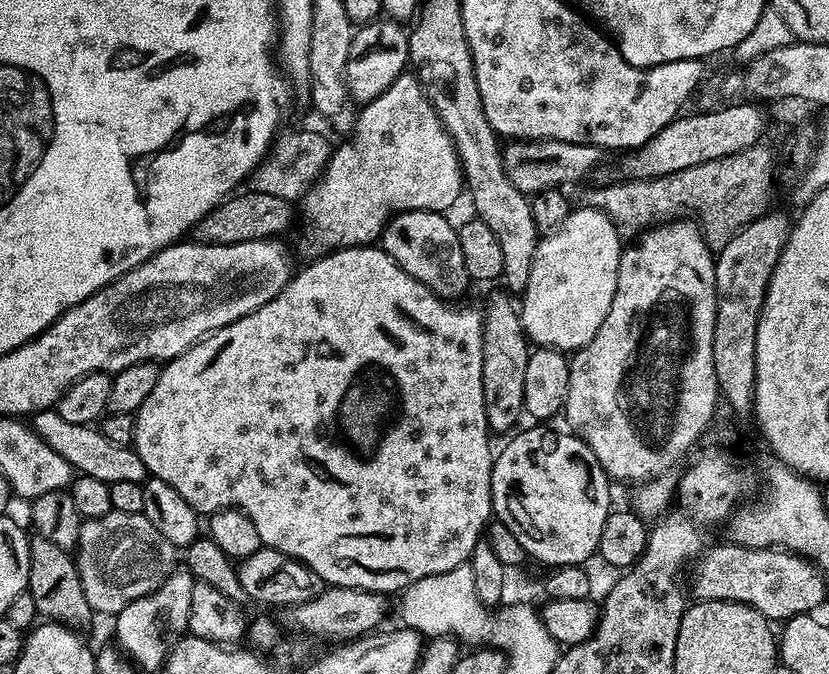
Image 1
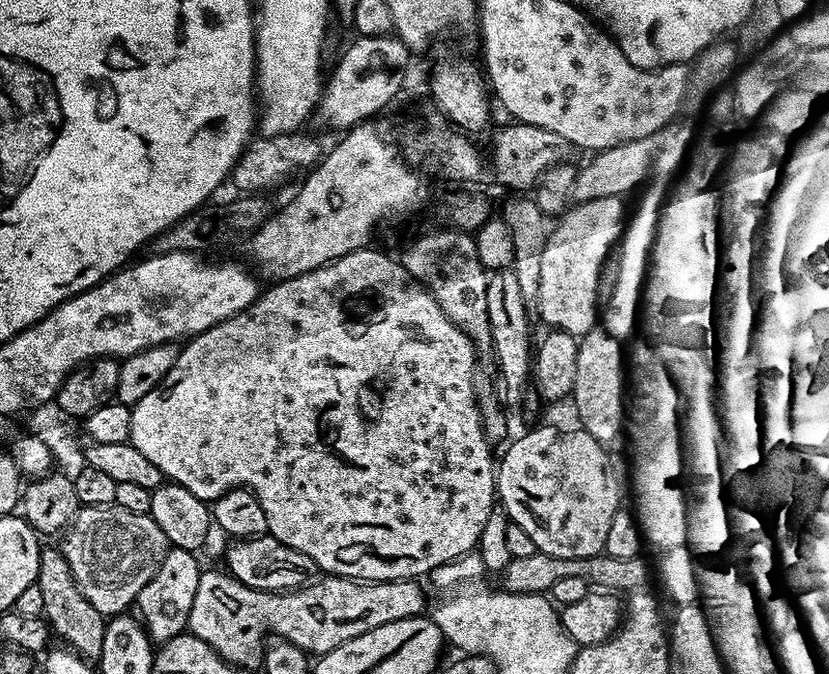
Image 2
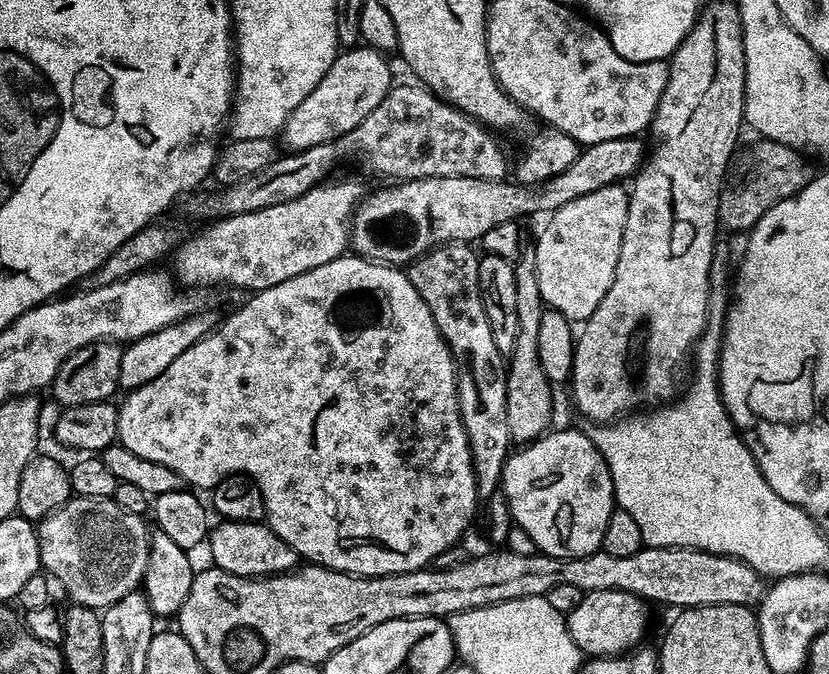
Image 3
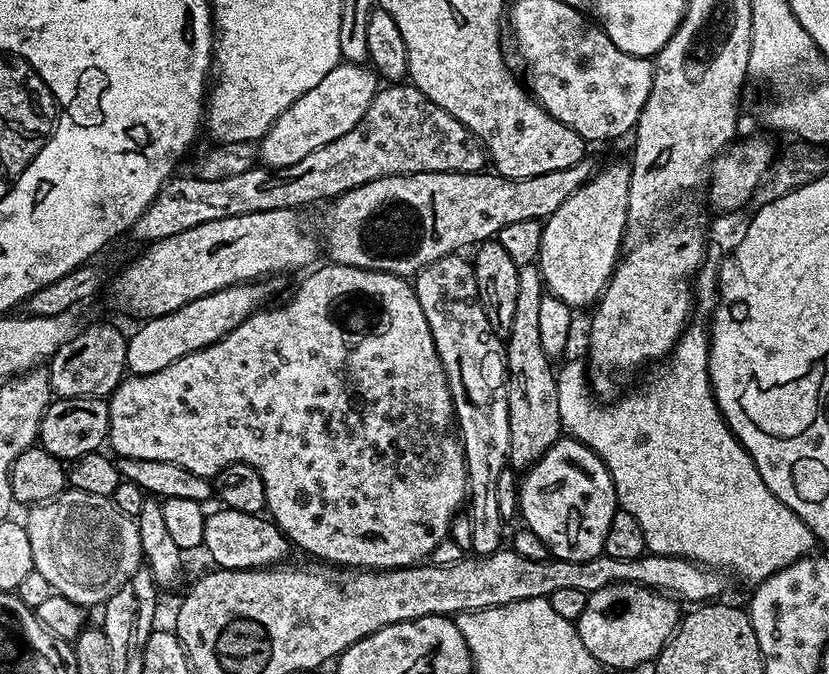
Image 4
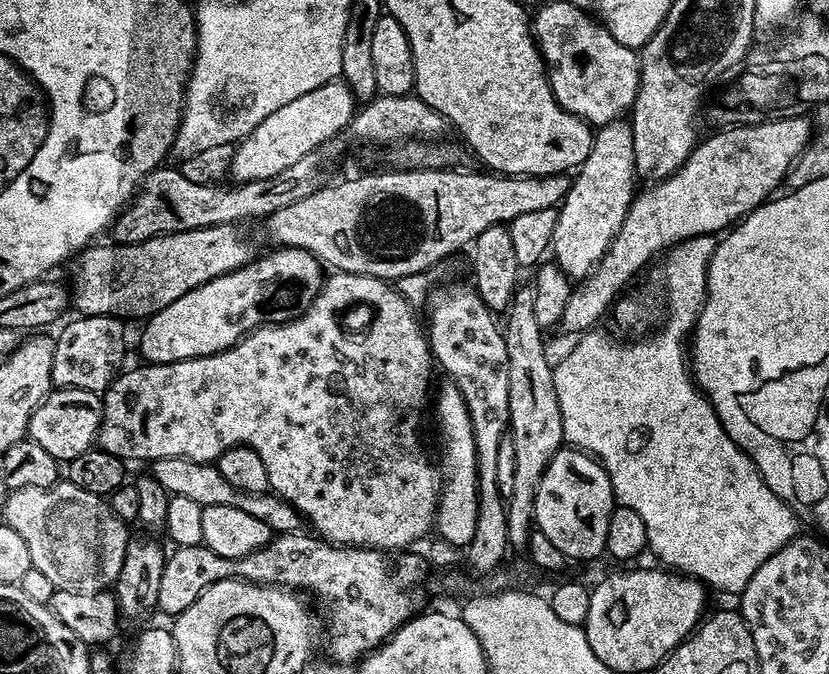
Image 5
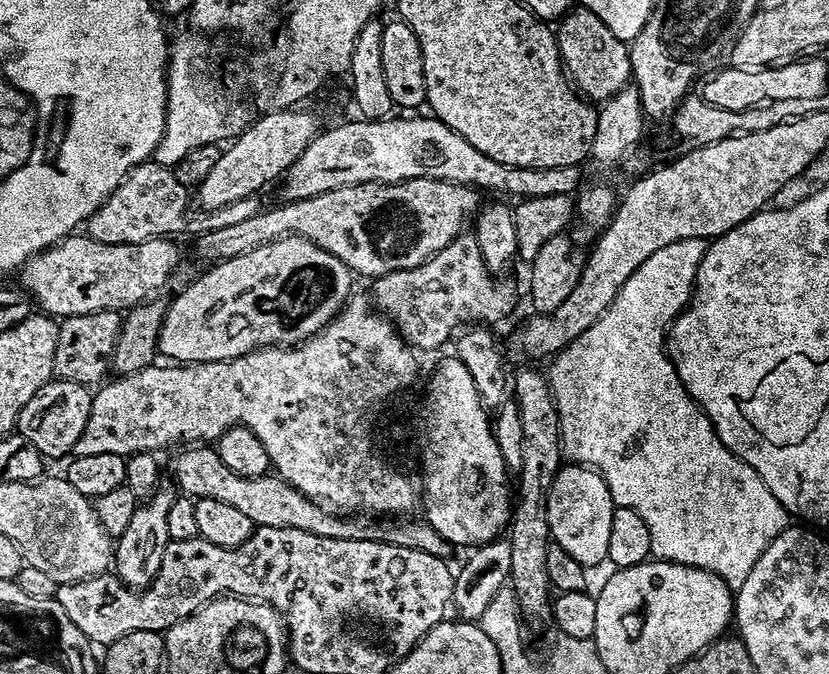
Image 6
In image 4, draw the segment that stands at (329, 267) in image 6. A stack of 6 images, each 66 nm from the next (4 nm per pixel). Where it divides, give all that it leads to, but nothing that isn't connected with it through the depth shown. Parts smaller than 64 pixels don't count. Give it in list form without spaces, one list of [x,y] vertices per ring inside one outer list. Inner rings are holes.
[[[264,282],[232,284],[229,288],[219,288],[198,298],[186,302],[178,310],[165,316],[154,316],[143,321],[136,333],[128,336],[126,346],[127,371],[133,376],[154,374],[191,352],[202,350],[216,344],[223,336],[230,334],[242,321],[247,320],[258,306],[263,305],[268,296]]]

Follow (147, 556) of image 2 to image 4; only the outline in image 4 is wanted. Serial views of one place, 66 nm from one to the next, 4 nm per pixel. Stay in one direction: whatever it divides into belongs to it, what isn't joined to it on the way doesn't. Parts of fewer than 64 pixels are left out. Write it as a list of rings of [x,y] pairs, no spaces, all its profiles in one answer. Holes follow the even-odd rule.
[[[69,487],[67,490],[55,496],[53,500],[47,500],[44,504],[37,504],[27,509],[28,517],[22,520],[26,534],[30,538],[30,554],[32,555],[32,566],[34,571],[42,574],[42,578],[46,578],[46,582],[50,582],[53,593],[57,596],[65,596],[70,598],[70,602],[75,604],[82,604],[85,606],[103,605],[104,601],[111,598],[120,587],[126,583],[142,567],[142,557],[144,551],[142,550],[142,542],[140,541],[140,531],[136,525],[136,520],[131,516],[127,516],[116,504],[112,503],[107,496],[99,496],[98,494],[86,494],[82,490]]]

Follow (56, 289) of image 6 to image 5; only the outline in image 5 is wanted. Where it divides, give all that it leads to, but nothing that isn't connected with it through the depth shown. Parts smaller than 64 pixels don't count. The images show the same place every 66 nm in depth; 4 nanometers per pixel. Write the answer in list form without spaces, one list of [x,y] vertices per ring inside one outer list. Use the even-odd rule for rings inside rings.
[[[223,224],[185,232],[168,232],[165,236],[155,236],[137,244],[93,243],[75,257],[77,260],[76,269],[72,272],[72,292],[70,288],[71,303],[81,316],[150,317],[158,310],[170,306],[170,302],[182,298],[182,294],[233,272],[235,268],[251,264],[254,259],[252,244],[240,230],[235,224]]]

